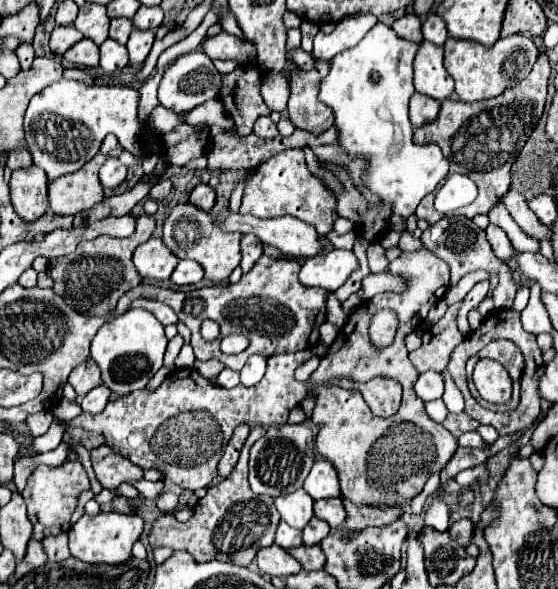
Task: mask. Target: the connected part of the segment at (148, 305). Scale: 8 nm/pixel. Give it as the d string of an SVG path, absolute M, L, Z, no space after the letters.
M141 302L141 306L143 306L145 310L149 310L151 314L155 314L163 326L177 324L177 316L175 316L175 312L173 312L169 306L165 306L163 302Z

